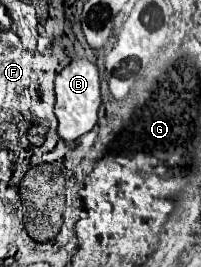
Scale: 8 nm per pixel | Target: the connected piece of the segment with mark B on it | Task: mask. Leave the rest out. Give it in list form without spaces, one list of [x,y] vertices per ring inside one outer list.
[[[75,58],[71,60],[55,78],[55,116],[59,120],[59,136],[65,142],[73,142],[79,136],[87,134],[93,130],[93,126],[97,124],[97,110],[101,106],[101,92],[99,92],[99,70],[93,62],[89,62],[87,58]]]

